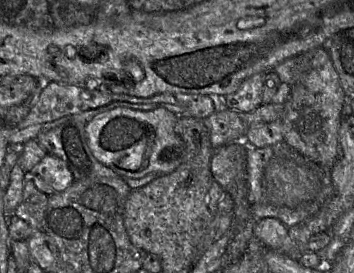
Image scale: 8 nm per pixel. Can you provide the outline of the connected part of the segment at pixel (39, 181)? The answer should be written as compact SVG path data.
M47 153L27 175L33 180L35 186L47 196L64 191L74 181L67 164L50 153Z

